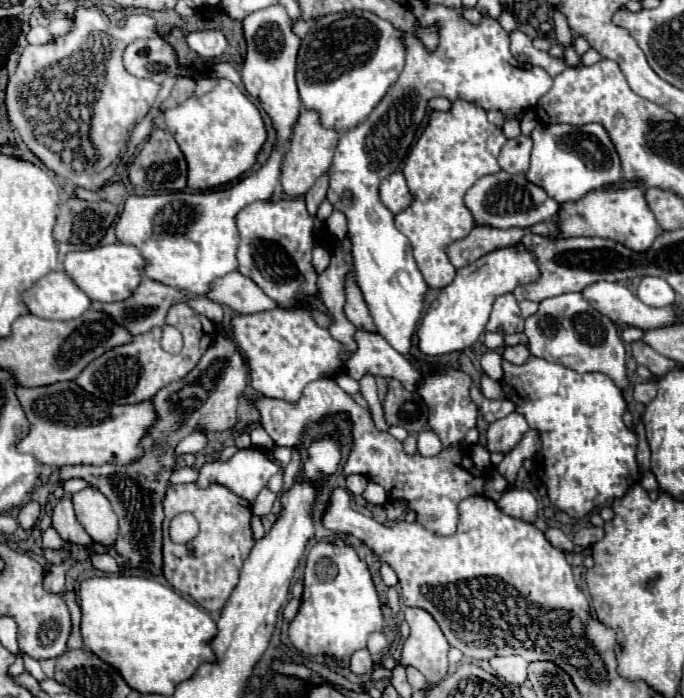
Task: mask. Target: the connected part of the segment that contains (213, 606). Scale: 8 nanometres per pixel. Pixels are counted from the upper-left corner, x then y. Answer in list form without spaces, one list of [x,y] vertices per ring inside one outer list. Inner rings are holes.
[[[195,484],[167,486],[163,498],[163,576],[181,594],[191,596],[199,606],[211,614],[219,614],[237,586],[243,560],[249,556],[255,540],[251,534],[251,506],[225,486],[213,484],[205,490]],[[179,512],[191,512],[199,520],[197,538],[175,544],[169,538],[169,522]]]

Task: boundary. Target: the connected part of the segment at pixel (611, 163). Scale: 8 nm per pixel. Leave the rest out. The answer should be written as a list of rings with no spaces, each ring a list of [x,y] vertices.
[[[555,124],[555,126],[537,126],[531,132],[533,152],[531,166],[527,170],[527,180],[541,186],[551,198],[559,204],[575,202],[585,194],[617,184],[621,180],[621,162],[617,156],[611,138],[599,124],[571,126],[571,124]]]

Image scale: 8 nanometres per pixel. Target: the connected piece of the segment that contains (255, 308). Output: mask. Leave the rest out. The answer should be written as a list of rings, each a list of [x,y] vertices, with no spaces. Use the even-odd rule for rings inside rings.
[[[231,272],[223,278],[217,278],[207,296],[239,314],[257,314],[275,308],[275,302],[241,272]]]

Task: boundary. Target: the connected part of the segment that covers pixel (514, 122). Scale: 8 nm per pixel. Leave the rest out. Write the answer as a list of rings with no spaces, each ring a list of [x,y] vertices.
[[[517,114],[515,118],[507,118],[507,120],[505,120],[505,124],[503,124],[503,132],[505,132],[507,138],[517,138],[517,136],[521,134],[521,130],[519,130],[519,120],[521,120],[519,114]]]

